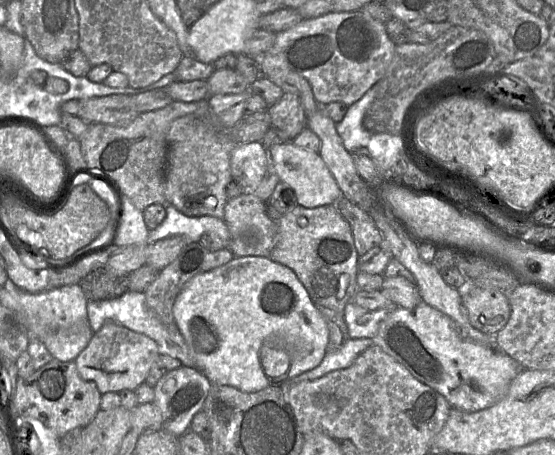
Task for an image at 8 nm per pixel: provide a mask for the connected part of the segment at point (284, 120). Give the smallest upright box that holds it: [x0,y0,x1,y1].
[267,92,307,141]

